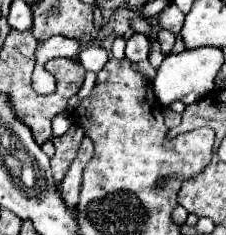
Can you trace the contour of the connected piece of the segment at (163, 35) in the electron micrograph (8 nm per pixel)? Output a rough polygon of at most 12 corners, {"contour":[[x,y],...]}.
{"contour":[[159,32],[161,52],[169,54],[175,44],[175,34]]}

